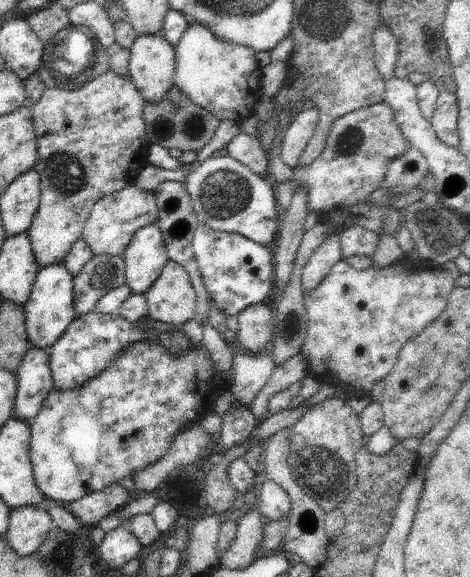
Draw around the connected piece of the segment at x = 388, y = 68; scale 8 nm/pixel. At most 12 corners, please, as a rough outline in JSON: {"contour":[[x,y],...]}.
{"contour":[[391,27],[374,30],[375,65],[382,79],[394,78],[398,39]]}

